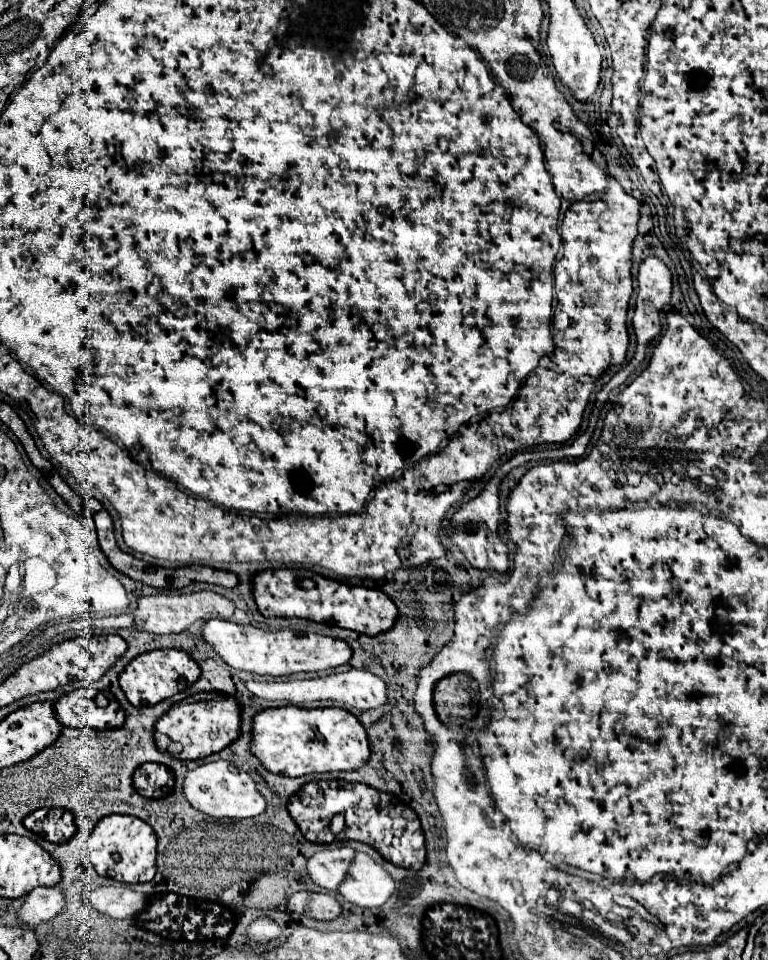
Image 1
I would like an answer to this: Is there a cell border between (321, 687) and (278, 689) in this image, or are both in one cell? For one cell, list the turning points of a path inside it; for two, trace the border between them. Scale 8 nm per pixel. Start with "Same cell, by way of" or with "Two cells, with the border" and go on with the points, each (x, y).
Same cell, by way of (300, 689)

